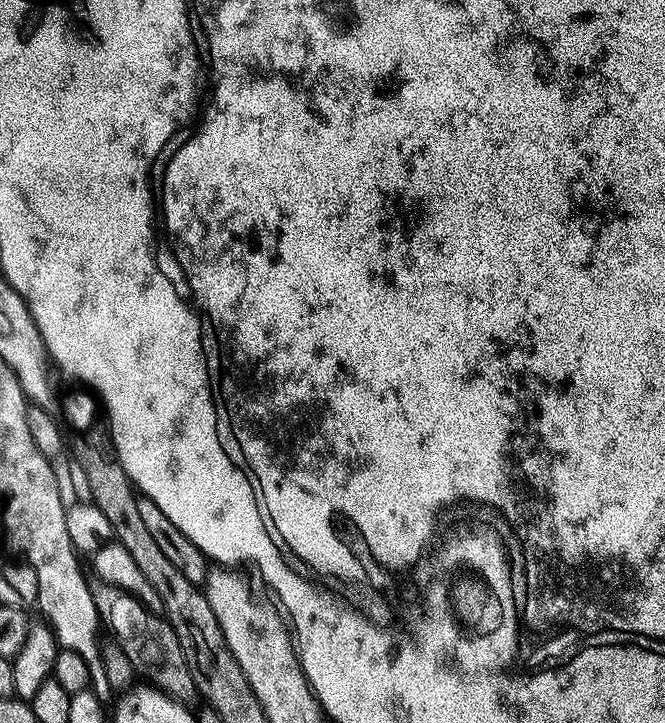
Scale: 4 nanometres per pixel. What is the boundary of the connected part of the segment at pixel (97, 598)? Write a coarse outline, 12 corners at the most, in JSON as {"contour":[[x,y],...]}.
{"contour":[[113,584],[91,585],[100,623],[151,687],[198,693],[160,612]]}

